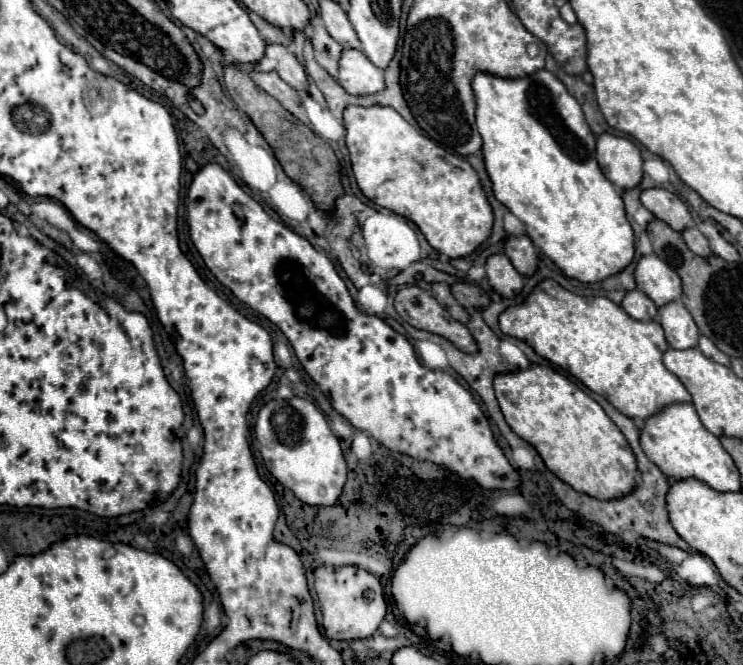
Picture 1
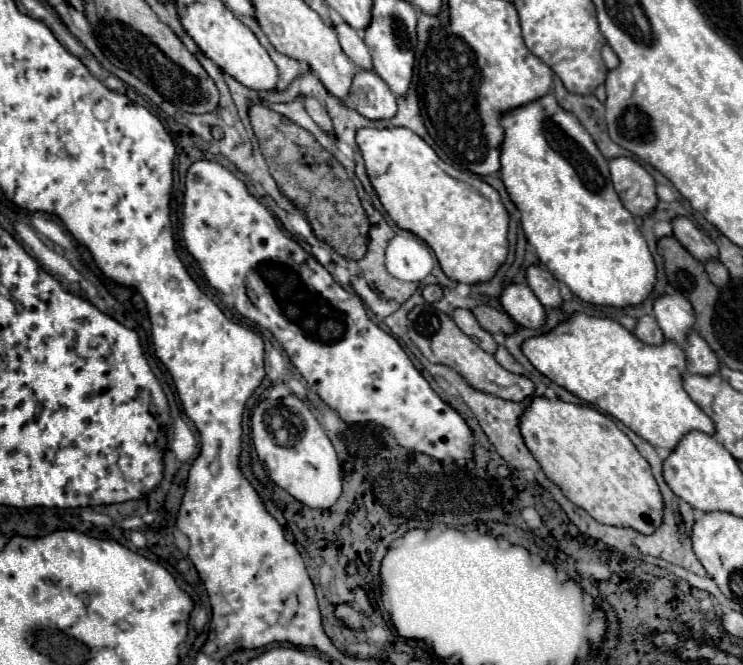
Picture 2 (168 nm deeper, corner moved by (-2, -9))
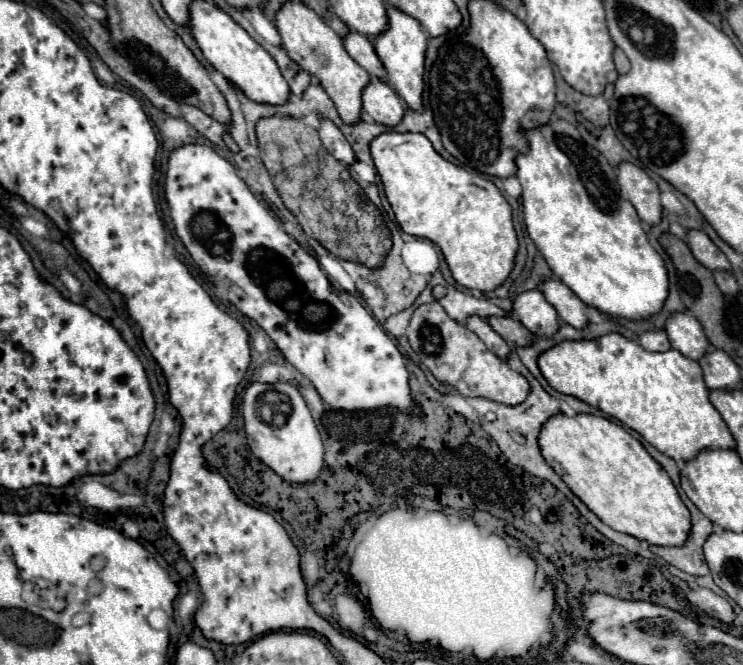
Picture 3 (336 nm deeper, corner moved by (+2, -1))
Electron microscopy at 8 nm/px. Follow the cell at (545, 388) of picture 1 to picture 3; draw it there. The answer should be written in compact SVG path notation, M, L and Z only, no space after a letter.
M554 414L542 424L538 446L550 468L604 524L648 544L684 544L688 510L664 468L626 428L594 414Z

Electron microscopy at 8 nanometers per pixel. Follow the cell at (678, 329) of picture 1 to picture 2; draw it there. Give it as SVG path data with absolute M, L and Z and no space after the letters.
M698 334L690 336L686 360L688 360L688 372L698 374L698 376L712 376L720 368L720 362L716 360L716 354L708 348L708 344Z

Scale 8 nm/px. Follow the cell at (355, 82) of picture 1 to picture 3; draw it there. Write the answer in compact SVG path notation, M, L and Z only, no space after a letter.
M370 78L370 82L364 86L362 106L374 122L386 126L396 126L406 110L402 98L380 78Z

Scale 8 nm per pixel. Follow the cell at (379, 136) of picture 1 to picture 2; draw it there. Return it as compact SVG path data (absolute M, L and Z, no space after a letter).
M362 128L358 130L356 142L360 146L360 152L366 162L366 172L382 206L402 230L416 234L434 250L444 274L450 280L468 286L492 280L508 256L510 216L500 200L500 194L480 178L474 176L470 176L468 180L452 178L444 168L446 164L436 156L436 152L408 128L384 128L384 130Z

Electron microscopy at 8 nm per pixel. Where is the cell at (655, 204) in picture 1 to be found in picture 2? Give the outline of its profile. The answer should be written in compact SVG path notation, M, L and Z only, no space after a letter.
M678 216L678 218L672 220L672 226L674 226L674 238L676 238L696 260L704 262L704 260L718 258L716 244L714 244L702 230L698 230L688 218Z

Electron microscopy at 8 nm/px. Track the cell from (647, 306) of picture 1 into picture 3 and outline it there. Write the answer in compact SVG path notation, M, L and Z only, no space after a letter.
M654 328L654 330L646 330L640 334L638 338L640 346L650 350L650 352L662 352L662 350L668 350L670 348L670 342L668 342L668 336L662 328Z

